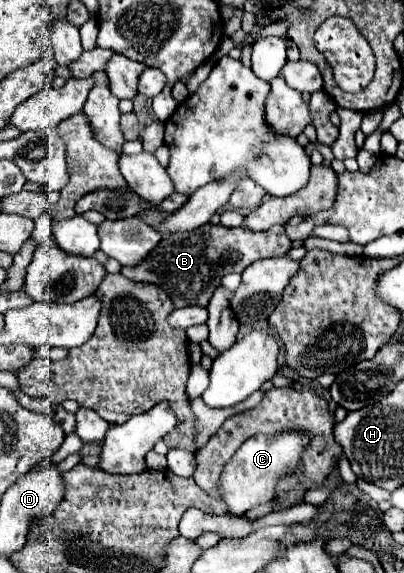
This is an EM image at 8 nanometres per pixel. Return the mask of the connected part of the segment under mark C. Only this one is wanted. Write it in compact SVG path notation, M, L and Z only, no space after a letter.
M279 432L275 436L257 434L243 442L243 446L233 454L231 462L225 466L219 482L221 500L227 502L231 514L243 514L253 506L271 502L275 496L277 482L301 462L301 450L309 444L307 436L301 432Z

